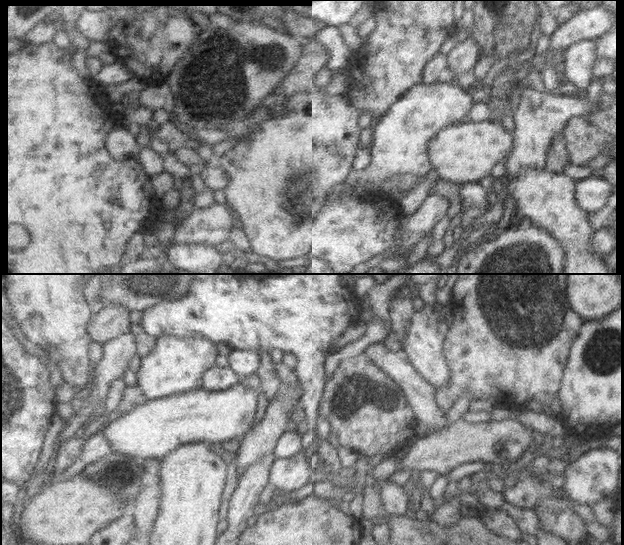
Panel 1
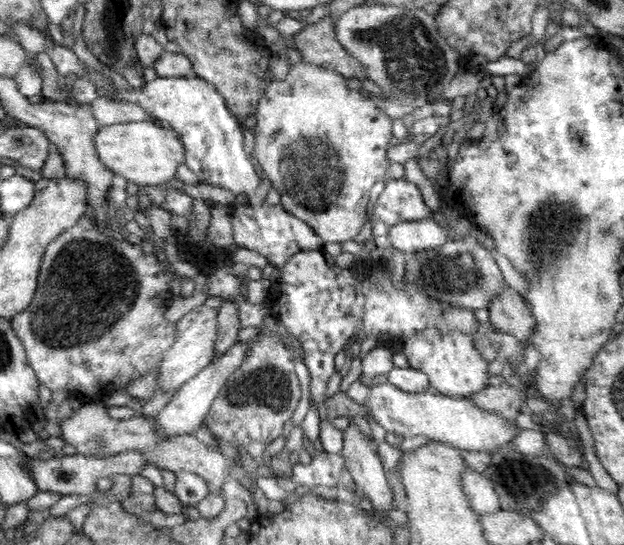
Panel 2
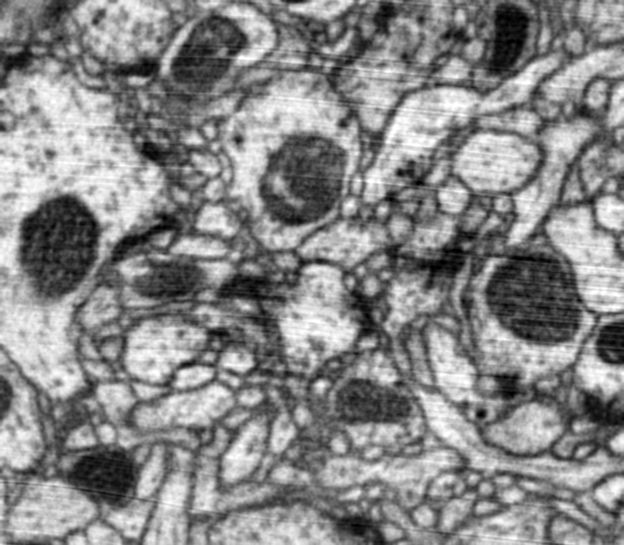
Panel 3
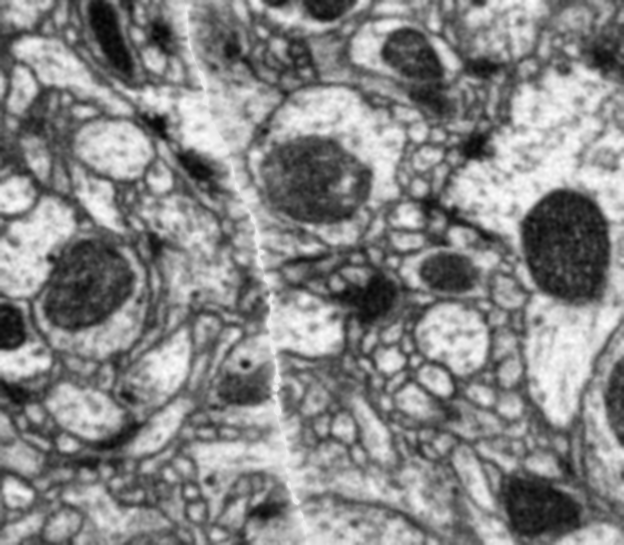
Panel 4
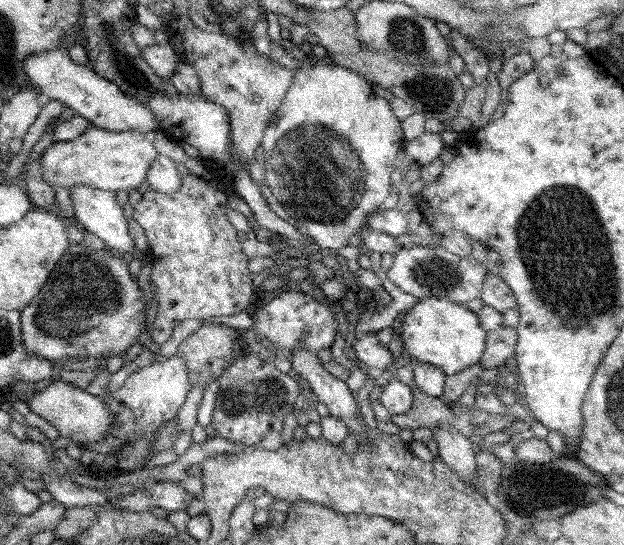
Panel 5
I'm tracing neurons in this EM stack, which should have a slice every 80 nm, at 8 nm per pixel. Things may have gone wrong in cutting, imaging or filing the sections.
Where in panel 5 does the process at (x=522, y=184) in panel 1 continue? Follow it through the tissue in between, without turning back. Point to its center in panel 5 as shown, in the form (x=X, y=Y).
(x=11, y=265)

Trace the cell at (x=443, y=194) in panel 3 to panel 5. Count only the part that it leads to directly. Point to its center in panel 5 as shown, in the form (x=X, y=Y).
(x=161, y=177)

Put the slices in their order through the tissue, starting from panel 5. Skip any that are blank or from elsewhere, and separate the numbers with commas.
5, 4, 3, 2, 1

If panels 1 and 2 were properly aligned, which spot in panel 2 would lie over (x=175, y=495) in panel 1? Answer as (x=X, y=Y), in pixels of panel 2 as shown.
(x=452, y=489)

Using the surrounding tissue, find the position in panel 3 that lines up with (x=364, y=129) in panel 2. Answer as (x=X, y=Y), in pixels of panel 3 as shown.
(x=252, y=141)

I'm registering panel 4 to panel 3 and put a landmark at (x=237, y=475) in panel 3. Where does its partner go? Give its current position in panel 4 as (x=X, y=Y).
(x=388, y=472)

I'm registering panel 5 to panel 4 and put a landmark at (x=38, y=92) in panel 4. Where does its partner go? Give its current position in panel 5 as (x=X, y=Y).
(x=39, y=106)

